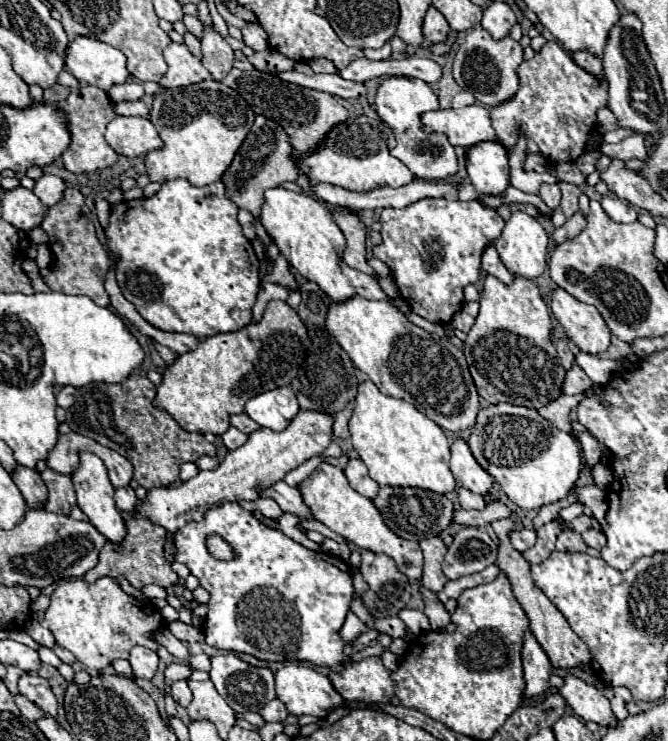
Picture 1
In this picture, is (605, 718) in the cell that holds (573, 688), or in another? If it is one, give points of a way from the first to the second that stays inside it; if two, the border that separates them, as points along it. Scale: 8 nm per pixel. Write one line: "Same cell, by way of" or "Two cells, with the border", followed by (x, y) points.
Same cell, by way of (579, 704)

